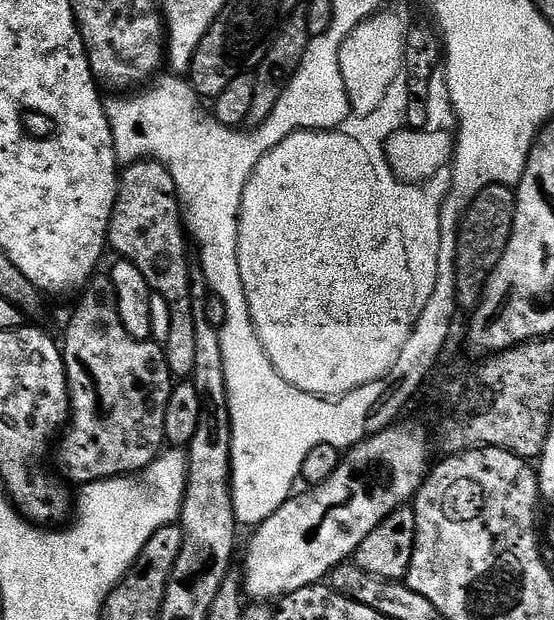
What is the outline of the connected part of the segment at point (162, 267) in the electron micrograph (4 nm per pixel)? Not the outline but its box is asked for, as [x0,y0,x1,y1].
[108,160,197,377]

